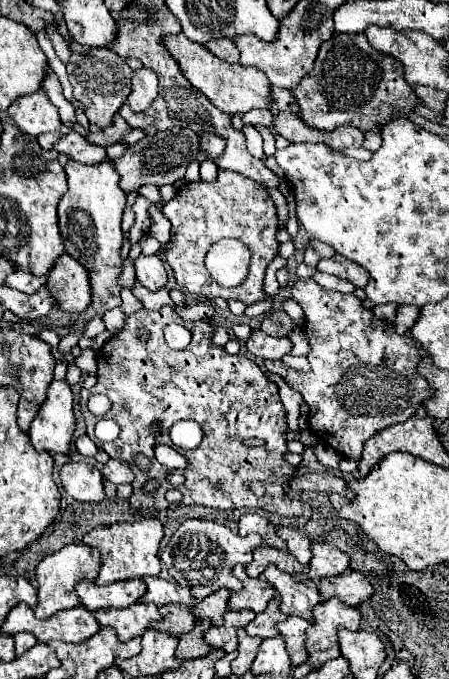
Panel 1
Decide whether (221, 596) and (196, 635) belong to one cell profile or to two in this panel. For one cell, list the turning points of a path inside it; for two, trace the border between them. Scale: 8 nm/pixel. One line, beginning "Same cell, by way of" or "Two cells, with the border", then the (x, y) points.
Two cells, with the border (197, 620), (207, 618), (207, 620), (211, 621), (211, 624), (213, 626)

